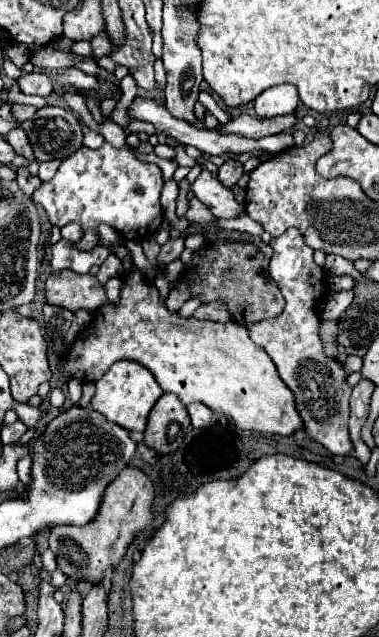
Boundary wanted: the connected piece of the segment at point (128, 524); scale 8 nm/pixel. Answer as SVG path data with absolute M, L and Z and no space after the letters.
M125 467L107 487L97 511L97 517L83 525L55 525L51 527L49 547L57 555L59 569L77 583L95 583L95 579L105 577L105 571L113 569L125 555L127 545L133 537L145 529L151 521L151 501L153 501L153 483L137 467Z

